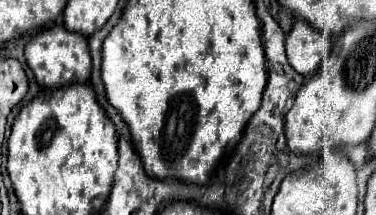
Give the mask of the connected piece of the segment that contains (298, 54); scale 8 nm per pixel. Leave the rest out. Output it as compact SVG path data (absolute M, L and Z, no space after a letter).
M299 19L285 37L285 49L291 67L301 75L311 75L329 55L331 41L325 33L319 33L319 29L313 29L309 23Z

